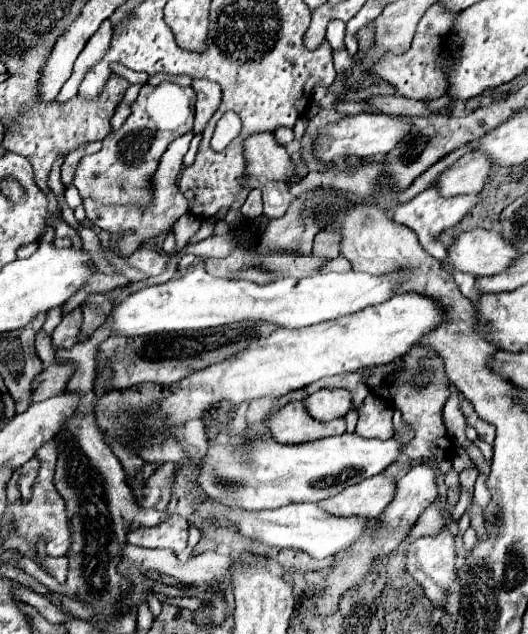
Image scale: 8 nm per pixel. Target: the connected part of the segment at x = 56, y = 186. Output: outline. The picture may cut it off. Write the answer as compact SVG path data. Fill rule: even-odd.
M58 160L58 162L52 166L50 182L48 182L48 186L50 186L50 190L54 192L54 196L56 196L60 208L62 208L62 200L64 200L64 192L66 192L64 184L62 184L62 180L60 180L60 166L62 166L62 162L64 162L64 160Z

